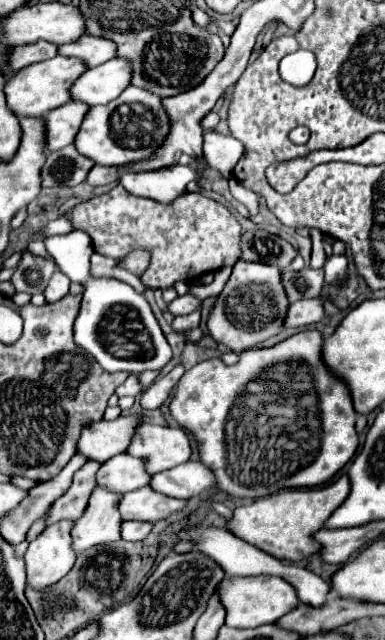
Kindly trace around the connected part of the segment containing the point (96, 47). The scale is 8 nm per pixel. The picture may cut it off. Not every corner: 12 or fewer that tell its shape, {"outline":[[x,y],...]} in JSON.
{"outline":[[82,35],[60,45],[60,55],[88,67],[116,57],[116,43]]}

